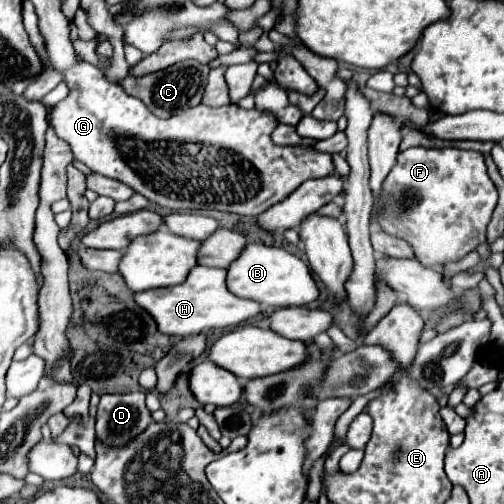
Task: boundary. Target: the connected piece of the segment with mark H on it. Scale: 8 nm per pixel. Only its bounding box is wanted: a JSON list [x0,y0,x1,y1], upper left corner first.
[135,266,263,338]

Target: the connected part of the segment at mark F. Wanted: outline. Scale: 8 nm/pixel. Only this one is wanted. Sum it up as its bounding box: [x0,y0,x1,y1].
[375,146,497,266]

